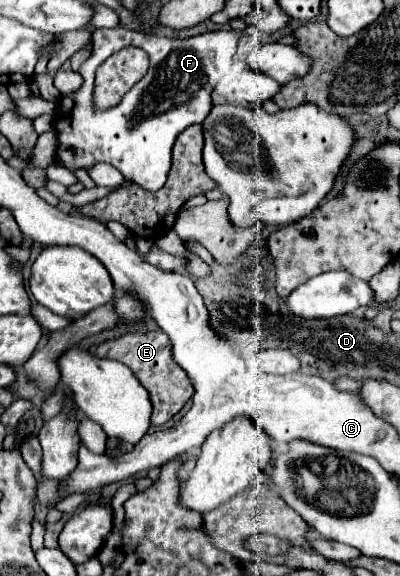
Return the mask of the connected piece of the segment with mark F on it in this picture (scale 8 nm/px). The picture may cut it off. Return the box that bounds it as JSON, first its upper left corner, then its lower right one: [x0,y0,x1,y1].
[54,26,238,192]

